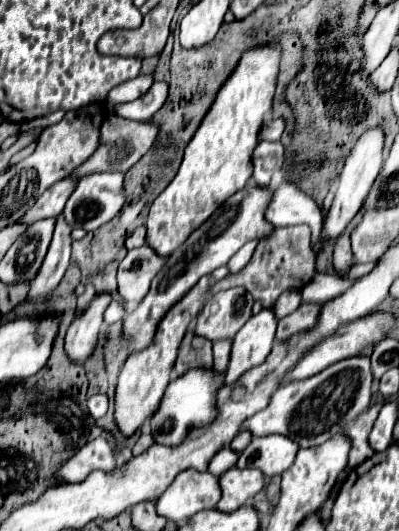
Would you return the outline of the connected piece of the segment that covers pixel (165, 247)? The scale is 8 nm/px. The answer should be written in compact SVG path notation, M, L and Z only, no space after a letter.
M255 47L243 53L243 59L219 91L211 111L205 115L199 131L187 145L183 163L175 179L153 201L149 219L145 223L145 243L161 257L169 257L195 229L199 229L209 215L223 205L233 193L243 189L253 173L251 153L257 145L263 115L273 105L275 83L279 73L279 47Z

